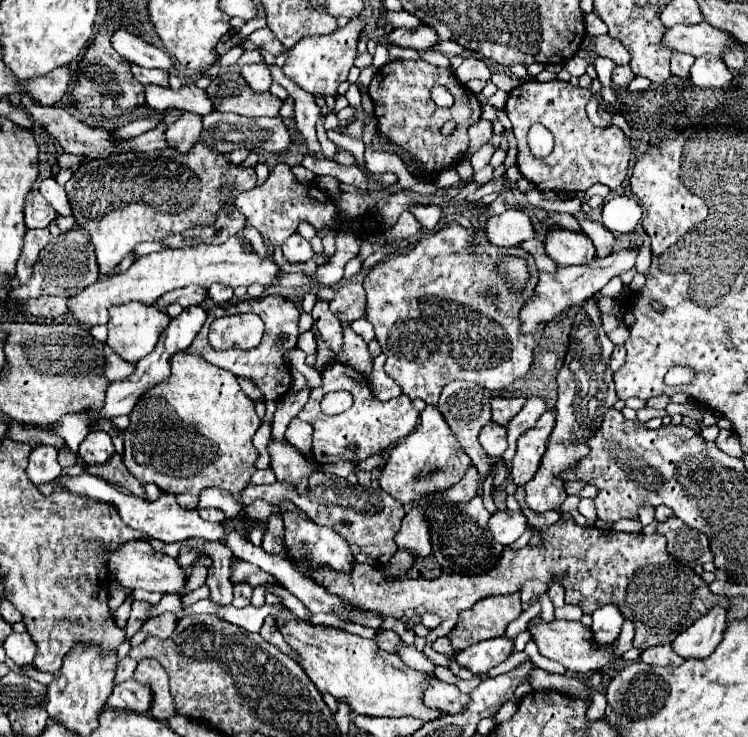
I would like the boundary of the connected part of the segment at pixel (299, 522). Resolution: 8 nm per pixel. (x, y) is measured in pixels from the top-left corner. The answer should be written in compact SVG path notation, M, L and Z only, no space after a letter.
M281 502L279 508L281 508L281 516L285 520L285 538L283 538L285 552L283 552L283 556L289 562L293 562L303 572L303 576L311 578L313 570L321 570L323 566L329 566L341 574L351 574L355 556L353 556L347 540L341 534L337 534L331 526L319 526L319 524L311 522L307 518L307 514L297 510L297 506L293 502Z

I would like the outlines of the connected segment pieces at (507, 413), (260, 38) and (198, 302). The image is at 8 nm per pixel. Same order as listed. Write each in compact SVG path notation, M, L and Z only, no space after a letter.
M493 398L491 408L493 408L493 420L501 426L505 426L527 402L527 398Z
M261 28L261 30L255 30L253 34L251 34L251 42L255 44L255 46L261 46L261 48L265 48L267 52L271 52L273 56L279 56L279 54L283 54L285 52L285 46L273 36L273 32L269 30L269 28Z
M201 286L179 288L179 290L163 294L163 298L159 298L155 302L155 306L159 306L161 310L167 310L167 306L171 302L179 302L183 308L187 308L187 306L203 306L207 302L207 290L201 288Z

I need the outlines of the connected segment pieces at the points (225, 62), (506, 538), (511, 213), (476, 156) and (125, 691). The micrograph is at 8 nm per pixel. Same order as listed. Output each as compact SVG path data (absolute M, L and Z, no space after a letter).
M235 46L235 48L231 48L229 52L225 52L223 56L219 56L217 64L219 64L219 66L233 66L233 64L239 60L239 56L241 56L241 54L243 54L243 48Z
M495 512L489 520L489 528L495 540L503 546L511 546L527 528L523 512Z
M507 210L499 216L491 216L485 222L485 232L487 232L487 240L495 246L517 246L519 242L533 238L533 226L529 216L523 210Z
M487 142L487 144L483 144L481 148L477 148L473 154L471 154L471 164L473 164L473 170L477 172L477 170L481 170L483 166L487 166L489 164L489 160L491 160L491 156L493 156L493 146Z
M131 678L113 688L113 694L109 696L105 706L115 708L115 710L147 714L151 710L151 698L153 698L151 688L147 684L141 684Z

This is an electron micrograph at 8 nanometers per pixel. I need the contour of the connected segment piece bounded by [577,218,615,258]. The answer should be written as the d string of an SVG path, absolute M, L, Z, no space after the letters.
M579 218L577 222L579 222L583 234L587 234L593 240L595 250L597 250L597 258L609 256L609 252L613 248L613 242L615 242L613 232L607 230L605 226L601 226L599 222L593 222L593 220L587 220L587 218Z

